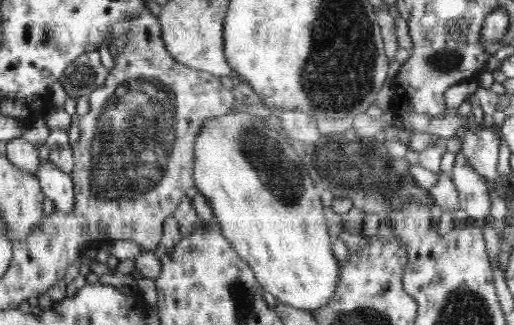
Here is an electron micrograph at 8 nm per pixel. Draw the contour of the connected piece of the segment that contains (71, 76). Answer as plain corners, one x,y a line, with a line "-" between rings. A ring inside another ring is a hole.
90,50
69,64
59,81
67,97
77,101
80,96
90,96
94,89
100,88
108,74
98,50

